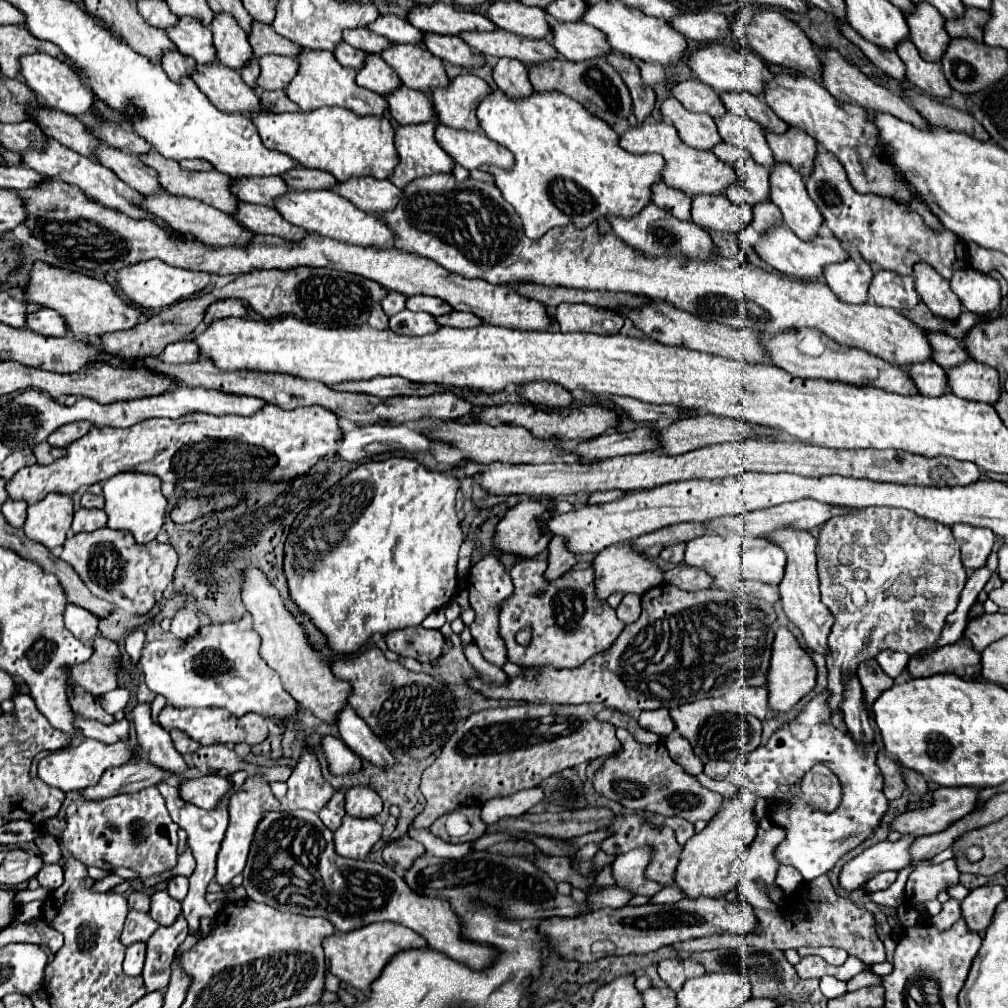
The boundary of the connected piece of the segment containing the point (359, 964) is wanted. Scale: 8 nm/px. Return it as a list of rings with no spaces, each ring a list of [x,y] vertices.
[[[375,922],[371,926],[353,930],[351,934],[335,932],[323,940],[323,950],[325,950],[327,964],[329,964],[329,972],[361,992],[369,992],[371,982],[379,978],[383,966],[397,952],[409,950],[409,948],[425,948],[425,946],[427,942],[419,934],[415,934],[413,930],[407,930],[407,926],[399,926],[393,922]]]

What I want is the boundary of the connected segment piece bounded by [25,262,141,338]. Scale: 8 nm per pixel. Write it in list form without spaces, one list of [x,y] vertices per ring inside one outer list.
[[[37,262],[33,266],[25,298],[27,302],[39,302],[45,308],[57,310],[67,320],[67,326],[73,334],[83,334],[87,338],[99,338],[109,332],[129,330],[137,326],[141,316],[141,310],[135,308],[135,304],[127,302],[123,296],[119,296],[111,284],[89,278],[85,274],[53,268],[43,262]]]

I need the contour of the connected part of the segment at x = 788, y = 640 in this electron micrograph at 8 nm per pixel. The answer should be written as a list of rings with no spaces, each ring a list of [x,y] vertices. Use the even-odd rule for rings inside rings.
[[[777,628],[775,634],[775,646],[771,654],[771,668],[769,668],[769,706],[771,710],[777,712],[789,712],[807,692],[815,688],[815,678],[817,678],[817,666],[811,660],[811,656],[799,646],[797,638],[787,630],[787,628]]]

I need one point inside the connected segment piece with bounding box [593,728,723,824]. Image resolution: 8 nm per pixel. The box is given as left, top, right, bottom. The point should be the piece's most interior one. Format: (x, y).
(642, 777)

